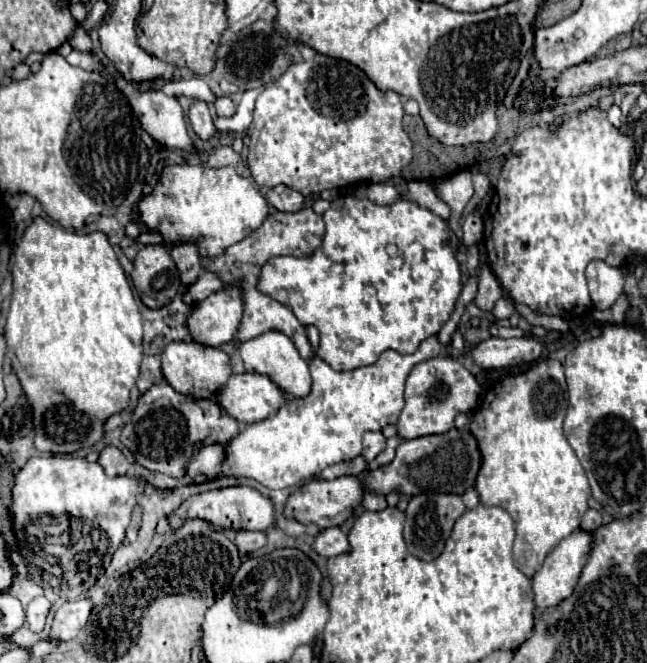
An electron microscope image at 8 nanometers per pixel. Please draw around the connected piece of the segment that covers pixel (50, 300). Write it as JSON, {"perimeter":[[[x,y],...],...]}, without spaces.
{"perimeter":[[[36,217],[16,247],[12,277],[14,293],[4,337],[8,351],[18,359],[12,361],[12,367],[28,399],[32,399],[34,445],[40,451],[52,453],[74,453],[92,447],[102,437],[102,423],[128,405],[130,389],[138,379],[142,361],[142,315],[124,269],[104,233],[78,234],[73,229]]]}

